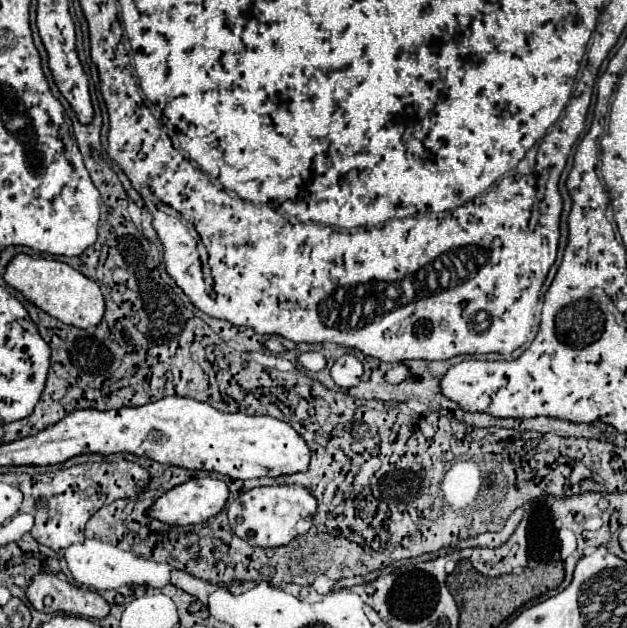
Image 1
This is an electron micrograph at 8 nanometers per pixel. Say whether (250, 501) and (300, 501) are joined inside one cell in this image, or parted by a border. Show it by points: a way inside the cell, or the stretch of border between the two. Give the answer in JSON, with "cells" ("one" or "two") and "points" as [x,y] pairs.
{"cells":"one","points":[[259,500],[279,491]]}

